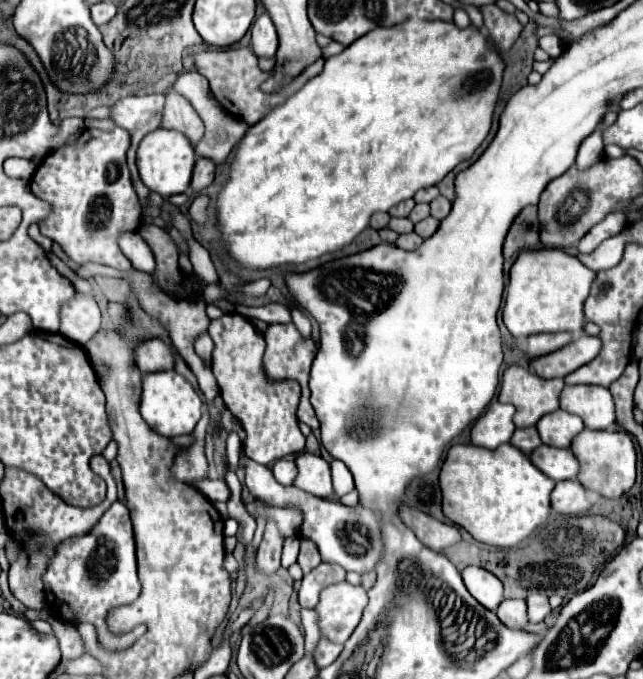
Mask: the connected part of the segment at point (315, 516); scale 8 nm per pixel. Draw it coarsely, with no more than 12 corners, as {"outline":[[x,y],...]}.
{"outline":[[297,493],[321,561],[367,573],[383,557],[365,507]]}

